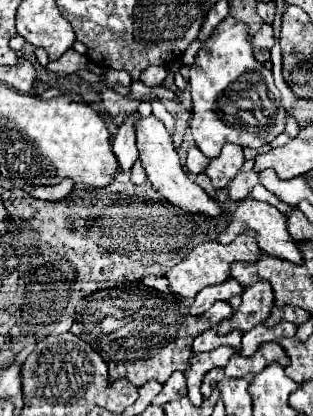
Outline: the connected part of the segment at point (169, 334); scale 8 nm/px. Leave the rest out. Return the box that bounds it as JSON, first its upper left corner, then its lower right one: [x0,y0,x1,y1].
[70,282,212,386]

